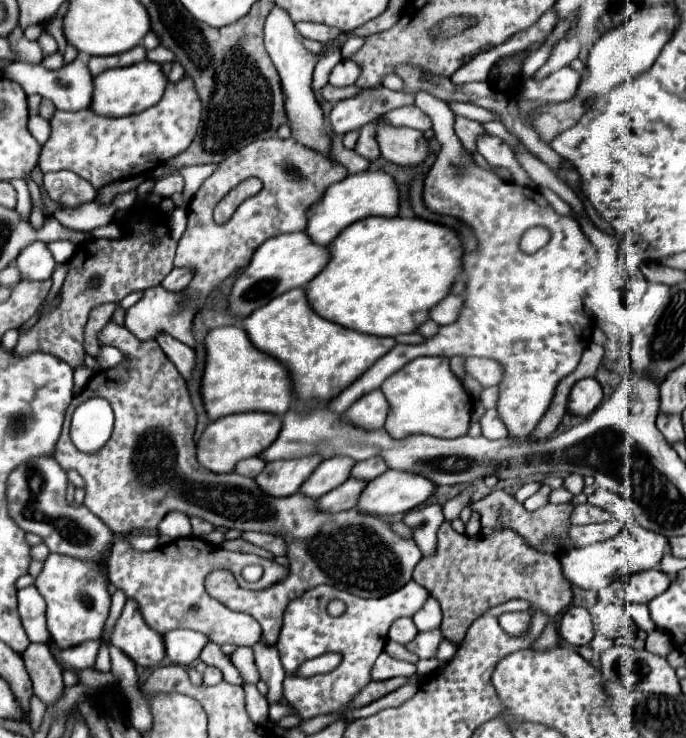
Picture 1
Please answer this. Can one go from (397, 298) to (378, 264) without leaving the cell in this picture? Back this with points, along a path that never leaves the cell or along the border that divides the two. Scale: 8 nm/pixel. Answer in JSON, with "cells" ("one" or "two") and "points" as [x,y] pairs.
{"cells":"one","points":[[396,281]]}

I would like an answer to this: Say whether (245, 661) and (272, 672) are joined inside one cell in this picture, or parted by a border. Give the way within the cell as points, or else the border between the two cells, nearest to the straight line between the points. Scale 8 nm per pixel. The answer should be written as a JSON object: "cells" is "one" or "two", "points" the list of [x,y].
{"cells":"two","points":[[252,647],[255,655],[255,664],[257,665],[259,674],[261,675],[261,680]]}

